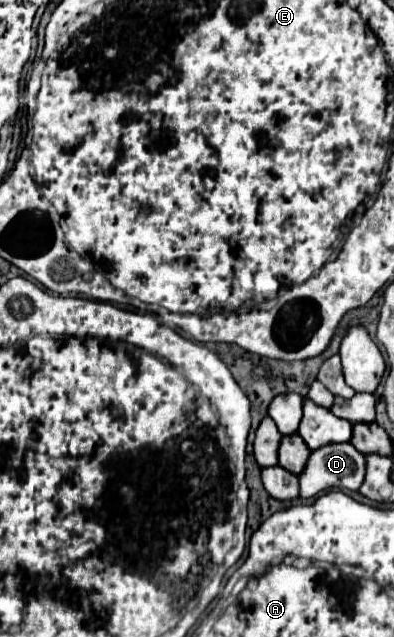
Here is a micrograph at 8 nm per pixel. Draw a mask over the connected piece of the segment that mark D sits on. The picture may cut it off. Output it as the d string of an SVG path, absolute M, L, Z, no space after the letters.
M349 442L325 444L317 450L311 450L303 472L297 476L299 478L299 496L301 498L311 498L311 496L319 494L321 490L329 490L329 488L357 490L359 484L363 482L363 472L365 472L363 454L353 444L349 444Z

